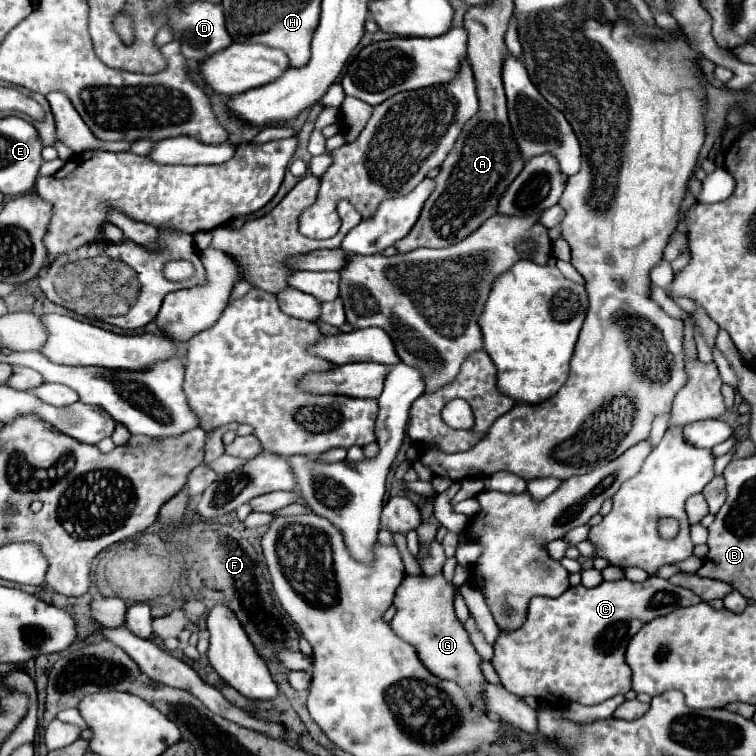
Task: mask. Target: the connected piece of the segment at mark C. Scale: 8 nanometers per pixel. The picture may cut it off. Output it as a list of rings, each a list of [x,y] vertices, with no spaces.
[[[649,577],[643,583],[633,583],[629,579],[621,579],[615,583],[603,581],[597,587],[569,587],[563,595],[557,599],[553,597],[531,597],[527,607],[527,619],[525,623],[515,631],[499,631],[499,637],[493,643],[493,659],[491,665],[495,667],[501,685],[519,695],[519,697],[537,697],[539,701],[547,703],[565,699],[569,703],[581,703],[581,705],[597,705],[613,695],[623,695],[631,689],[631,671],[625,663],[625,649],[631,641],[631,637],[649,621],[655,617],[667,615],[679,607],[691,607],[697,605],[699,597],[683,587],[677,587],[661,577]]]

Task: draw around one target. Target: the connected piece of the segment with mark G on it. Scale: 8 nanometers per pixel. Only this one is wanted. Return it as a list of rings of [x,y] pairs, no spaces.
[[[437,573],[433,577],[407,575],[393,599],[393,603],[397,605],[397,613],[391,619],[391,627],[401,639],[417,647],[417,655],[425,663],[425,667],[429,667],[429,671],[441,675],[441,679],[457,681],[465,689],[467,697],[481,711],[485,711],[485,703],[481,699],[481,679],[483,679],[483,673],[479,669],[481,655],[475,651],[467,631],[455,617],[453,593],[455,587],[443,577],[443,573]]]

